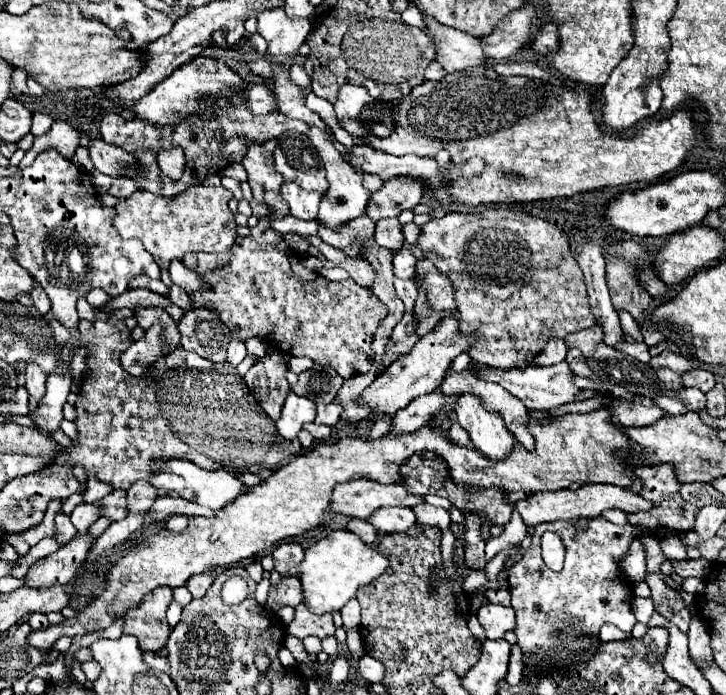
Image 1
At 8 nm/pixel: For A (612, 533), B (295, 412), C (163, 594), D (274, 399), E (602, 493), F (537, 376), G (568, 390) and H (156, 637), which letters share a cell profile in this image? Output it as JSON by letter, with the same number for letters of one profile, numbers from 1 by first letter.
{"A":1,"B":2,"C":3,"D":4,"E":5,"F":6,"G":6,"H":3}

